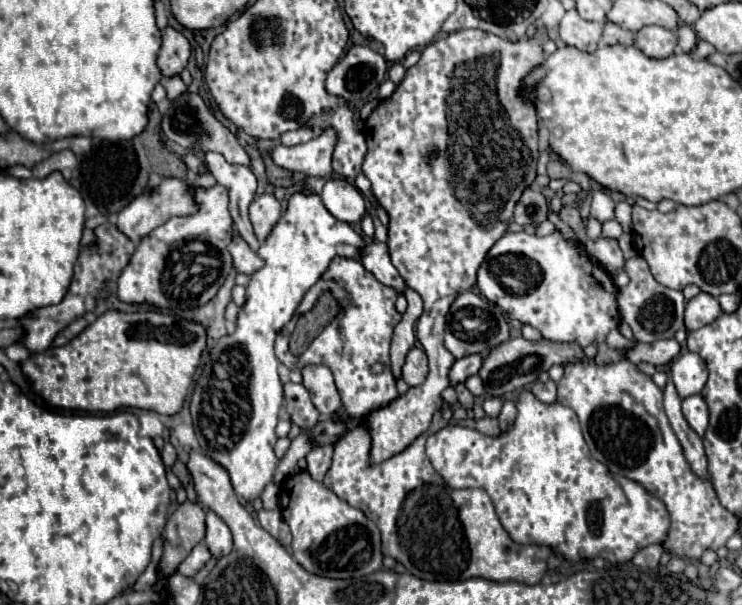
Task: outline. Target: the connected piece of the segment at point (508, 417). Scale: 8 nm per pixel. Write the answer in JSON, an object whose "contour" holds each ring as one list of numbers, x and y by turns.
{"contour":[[506,402,506,406,502,406,502,412,500,412,500,416,498,416,500,430,502,430,502,432,508,430,508,428,512,426,514,418,516,418,516,406,514,406,514,402]]}

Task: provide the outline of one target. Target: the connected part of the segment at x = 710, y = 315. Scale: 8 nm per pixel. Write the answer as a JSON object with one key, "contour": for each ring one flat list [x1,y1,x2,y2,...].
{"contour":[[700,292,686,304,686,328,698,330,698,328,714,322,720,314,722,314,720,302,714,296]]}

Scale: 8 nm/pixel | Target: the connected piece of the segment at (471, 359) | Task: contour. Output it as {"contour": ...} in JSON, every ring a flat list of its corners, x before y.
{"contour":[[470,354,470,356,466,356,466,358,456,360,454,366,452,366,452,370,450,370,450,380,452,380,452,384,464,382,468,376,476,374,476,370,482,368,482,360,484,360,484,358,482,358,480,354]]}

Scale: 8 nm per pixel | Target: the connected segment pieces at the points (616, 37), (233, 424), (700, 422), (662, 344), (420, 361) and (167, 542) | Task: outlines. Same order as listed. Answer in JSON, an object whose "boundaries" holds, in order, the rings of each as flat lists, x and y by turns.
{"boundaries":[[[606,22,604,26,604,34,602,34,602,42,604,44,622,44,622,46,630,46,634,44,634,32,624,30,612,22]],[[292,194,286,212,258,248,258,256,264,258,266,264,250,276,246,304,238,314,236,332,220,338,210,352,210,360,190,400,194,430,200,452,228,472,236,496,246,502,262,494,278,466,274,444,278,440,276,424,282,410,284,386,274,354,276,334,290,322,302,296,326,272,330,260,334,256,358,258,362,246,362,236,358,236,350,224,334,218,318,194]],[[700,394,690,396,690,398,684,398,684,400,682,400,682,412,684,412,684,418,686,418,686,422,690,424,690,428,692,428,700,438,704,438,706,428,708,428,708,416,710,416,704,398,702,398]],[[672,338,672,340,656,340,650,344,636,342,632,348,628,348,624,352,624,358,630,360,632,364,648,362,648,364,662,368,662,366,670,364,678,354,680,354,680,344]],[[412,348,402,368,402,378,408,386,420,386,428,376,428,358,422,348]],[[186,500,168,518,164,528,164,554,160,558,160,568,170,576,178,564,190,554,190,550,200,544,206,536,206,514,200,502]]]}

